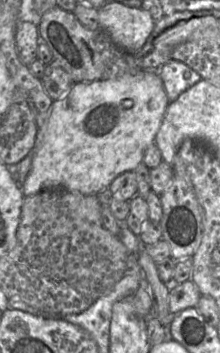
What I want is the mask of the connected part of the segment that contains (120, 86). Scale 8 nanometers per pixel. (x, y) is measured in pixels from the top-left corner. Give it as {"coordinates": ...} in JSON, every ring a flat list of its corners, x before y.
{"coordinates":[[159,70,74,83,66,95,53,102,47,121,38,129,24,196,48,189,91,195,109,188,117,176,143,163,144,152,155,143,169,104]]}

